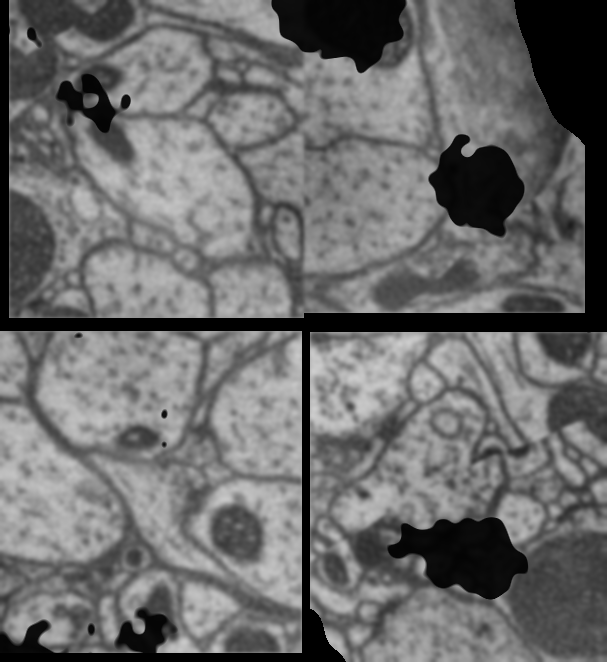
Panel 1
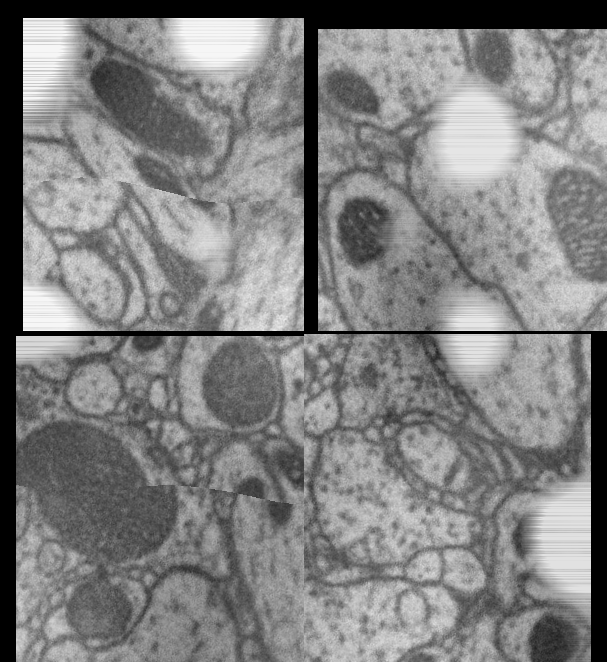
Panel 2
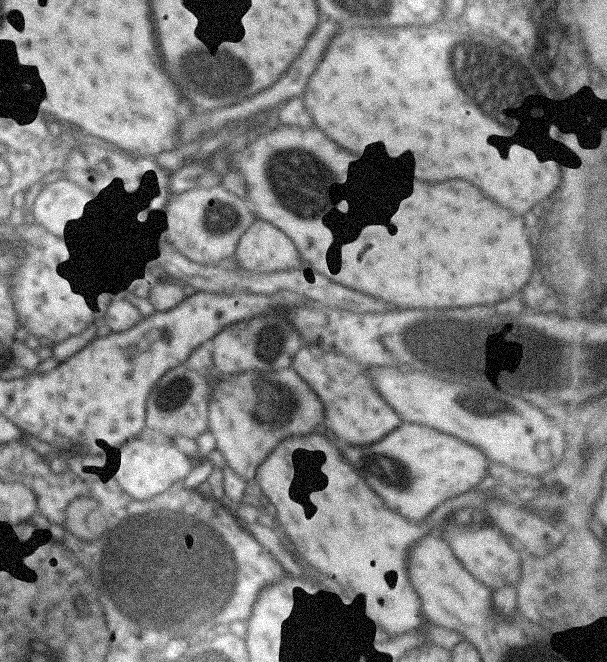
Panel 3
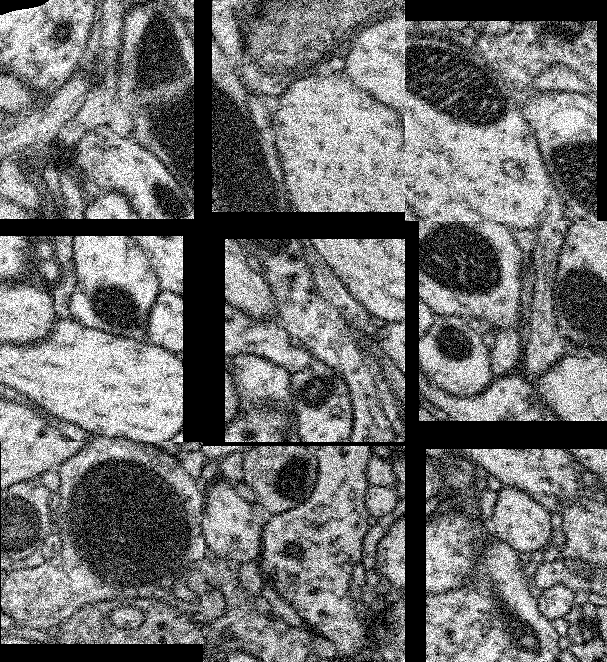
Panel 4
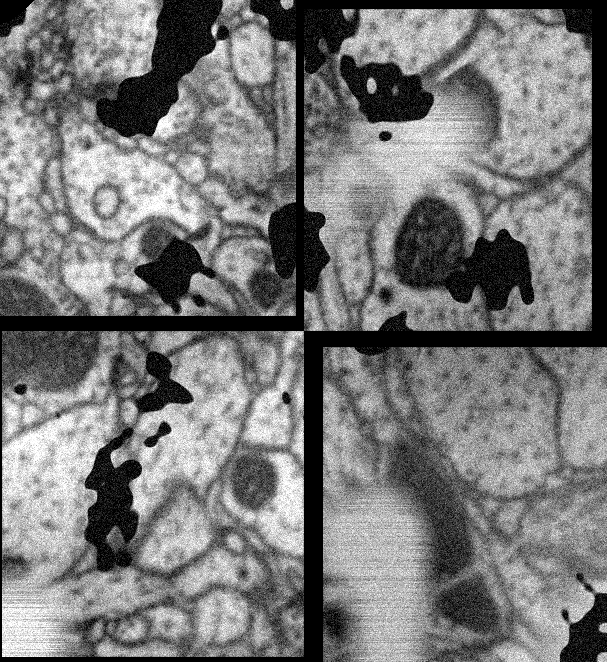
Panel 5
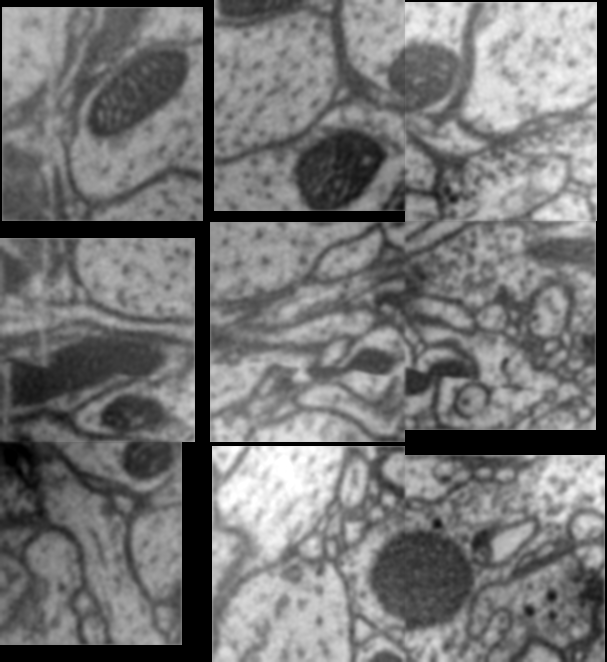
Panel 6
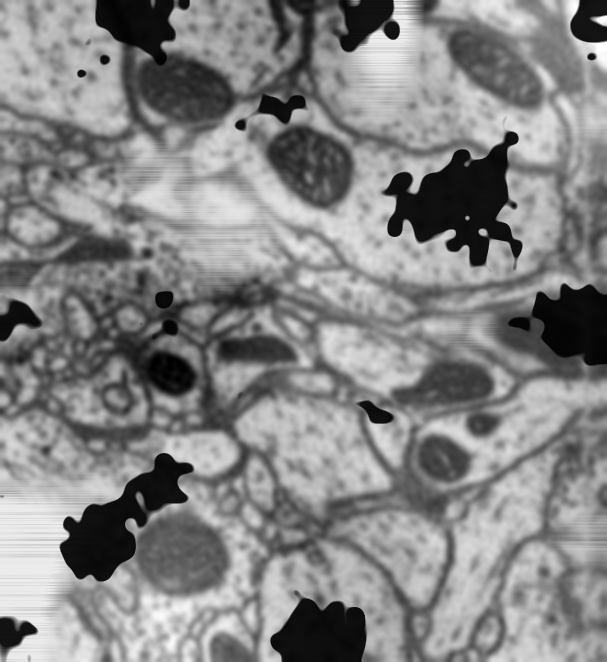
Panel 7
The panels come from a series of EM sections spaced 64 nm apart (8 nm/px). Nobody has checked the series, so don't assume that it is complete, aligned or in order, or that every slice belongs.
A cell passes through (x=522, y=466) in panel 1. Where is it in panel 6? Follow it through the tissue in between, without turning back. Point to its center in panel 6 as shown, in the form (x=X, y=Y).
(x=405, y=385)

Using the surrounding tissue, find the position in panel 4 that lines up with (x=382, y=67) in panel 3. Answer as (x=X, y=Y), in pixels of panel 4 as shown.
(x=511, y=184)

